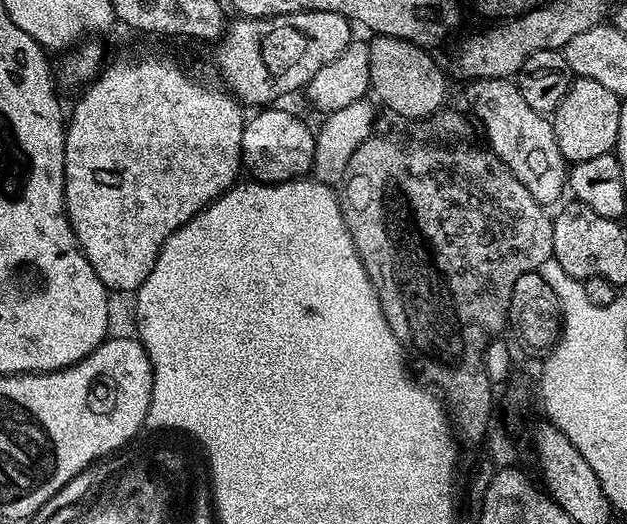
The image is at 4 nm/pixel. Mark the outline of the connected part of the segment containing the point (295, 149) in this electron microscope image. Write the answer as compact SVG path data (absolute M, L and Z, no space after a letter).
M265 107L246 120L241 140L241 159L250 178L274 185L306 176L312 170L316 136L293 113L281 107Z

